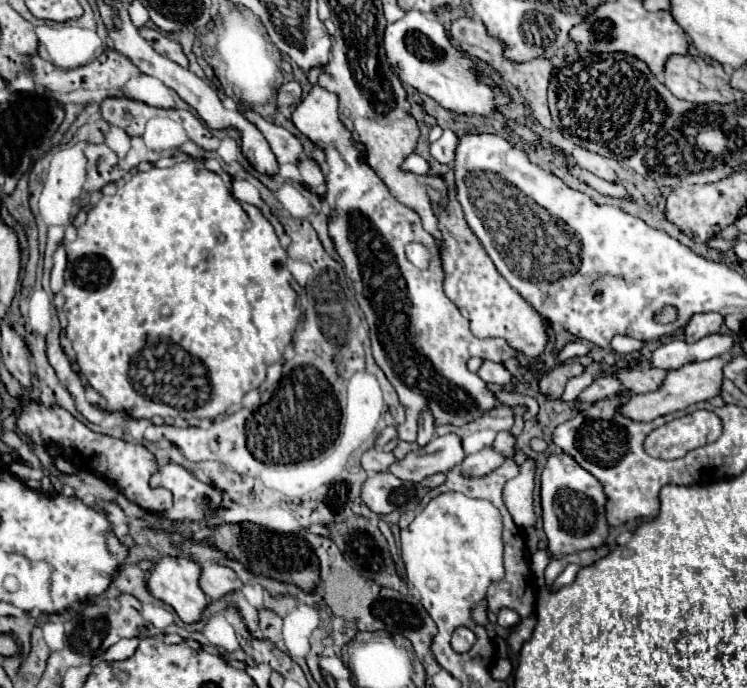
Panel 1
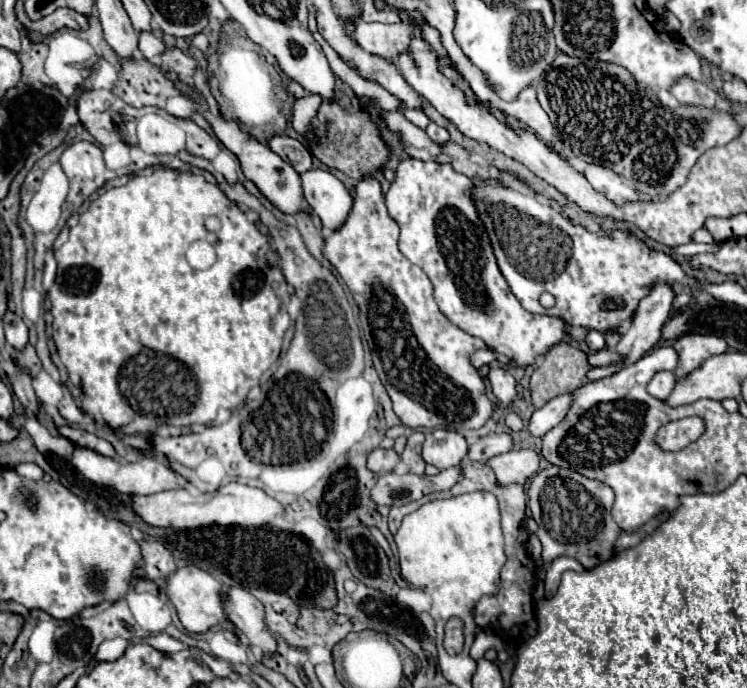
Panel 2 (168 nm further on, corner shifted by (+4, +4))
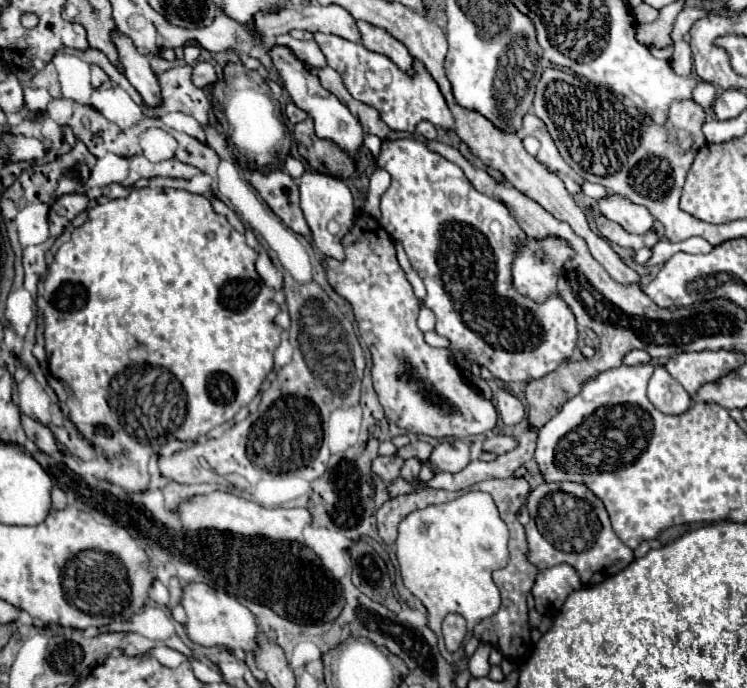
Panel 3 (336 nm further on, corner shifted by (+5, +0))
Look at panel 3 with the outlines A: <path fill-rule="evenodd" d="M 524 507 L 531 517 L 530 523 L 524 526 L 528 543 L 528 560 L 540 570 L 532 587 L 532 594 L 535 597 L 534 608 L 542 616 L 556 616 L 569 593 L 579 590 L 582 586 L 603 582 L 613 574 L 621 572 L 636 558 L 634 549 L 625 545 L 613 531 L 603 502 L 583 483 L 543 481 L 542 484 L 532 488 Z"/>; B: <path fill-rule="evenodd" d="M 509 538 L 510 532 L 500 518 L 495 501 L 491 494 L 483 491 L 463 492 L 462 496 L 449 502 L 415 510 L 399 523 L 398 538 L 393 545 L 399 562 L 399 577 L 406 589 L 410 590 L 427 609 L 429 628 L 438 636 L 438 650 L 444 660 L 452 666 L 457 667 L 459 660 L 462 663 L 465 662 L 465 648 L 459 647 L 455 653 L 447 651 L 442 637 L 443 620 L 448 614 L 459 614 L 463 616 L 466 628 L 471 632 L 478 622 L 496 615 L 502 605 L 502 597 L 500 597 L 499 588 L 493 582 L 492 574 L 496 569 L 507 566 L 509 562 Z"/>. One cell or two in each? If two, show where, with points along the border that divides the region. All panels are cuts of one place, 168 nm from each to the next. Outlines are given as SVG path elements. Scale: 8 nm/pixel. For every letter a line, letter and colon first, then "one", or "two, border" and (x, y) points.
A: two, border (540, 571), (557, 563), (567, 563), (577, 572), (583, 585)
B: one

